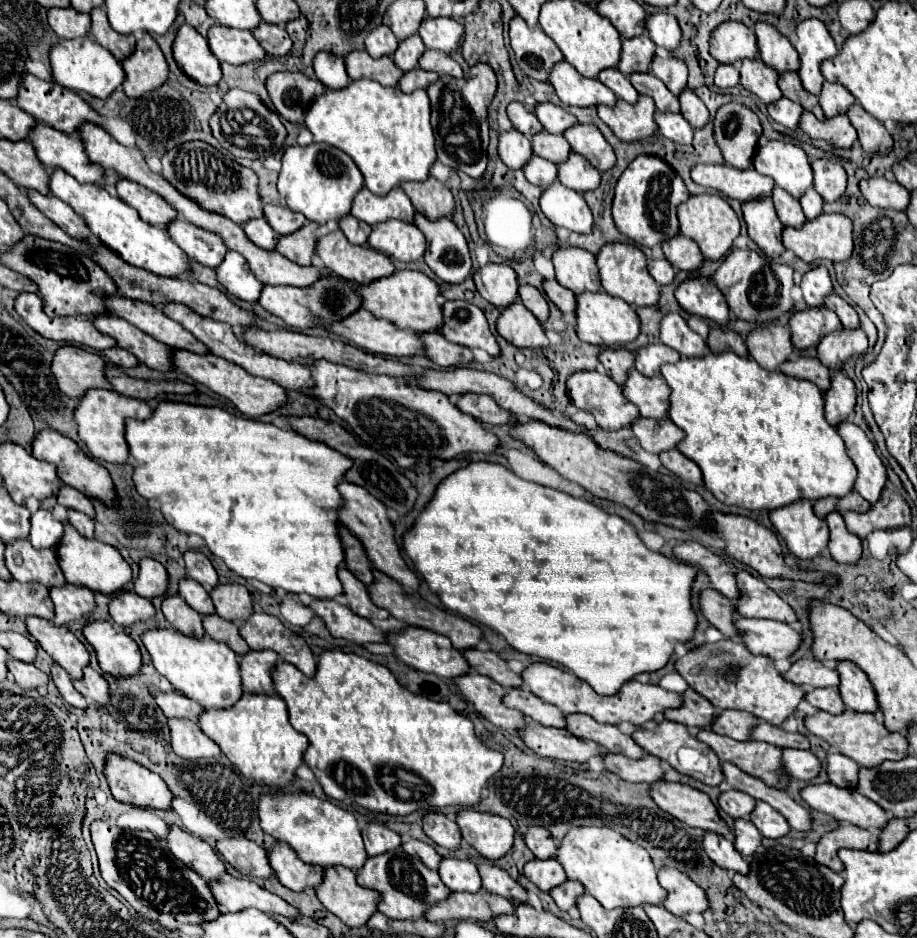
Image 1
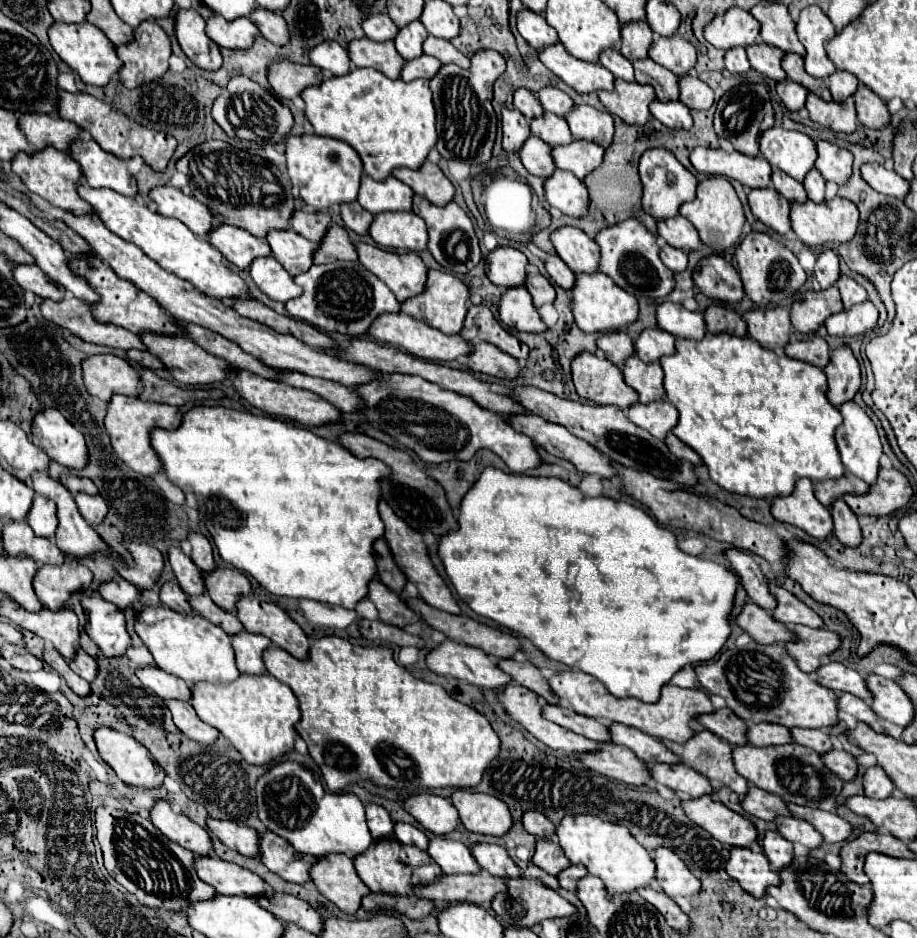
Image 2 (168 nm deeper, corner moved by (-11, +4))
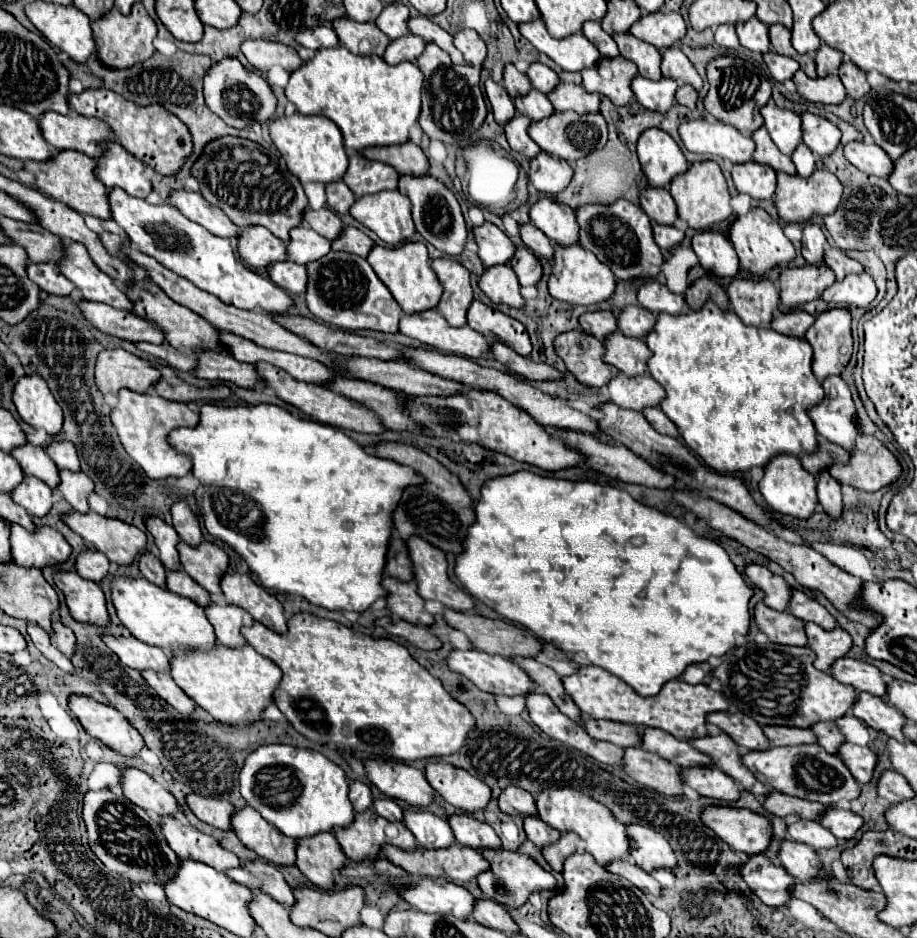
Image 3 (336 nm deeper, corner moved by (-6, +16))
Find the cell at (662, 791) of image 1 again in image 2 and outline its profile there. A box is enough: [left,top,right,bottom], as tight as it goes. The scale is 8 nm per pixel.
[683,796,759,848]

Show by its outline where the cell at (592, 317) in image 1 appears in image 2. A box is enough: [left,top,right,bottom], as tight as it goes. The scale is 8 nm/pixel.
[571,272,639,332]

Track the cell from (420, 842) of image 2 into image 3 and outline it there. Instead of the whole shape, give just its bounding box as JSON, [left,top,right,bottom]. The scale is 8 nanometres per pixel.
[374,798,404,822]

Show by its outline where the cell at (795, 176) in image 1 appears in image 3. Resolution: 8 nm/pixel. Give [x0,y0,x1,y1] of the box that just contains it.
[762,104,802,156]

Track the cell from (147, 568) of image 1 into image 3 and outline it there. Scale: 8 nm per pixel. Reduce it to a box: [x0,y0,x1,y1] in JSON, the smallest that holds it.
[64,512,146,566]

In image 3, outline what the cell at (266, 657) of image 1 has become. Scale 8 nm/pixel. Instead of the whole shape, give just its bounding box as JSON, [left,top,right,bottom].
[206,602,254,648]

